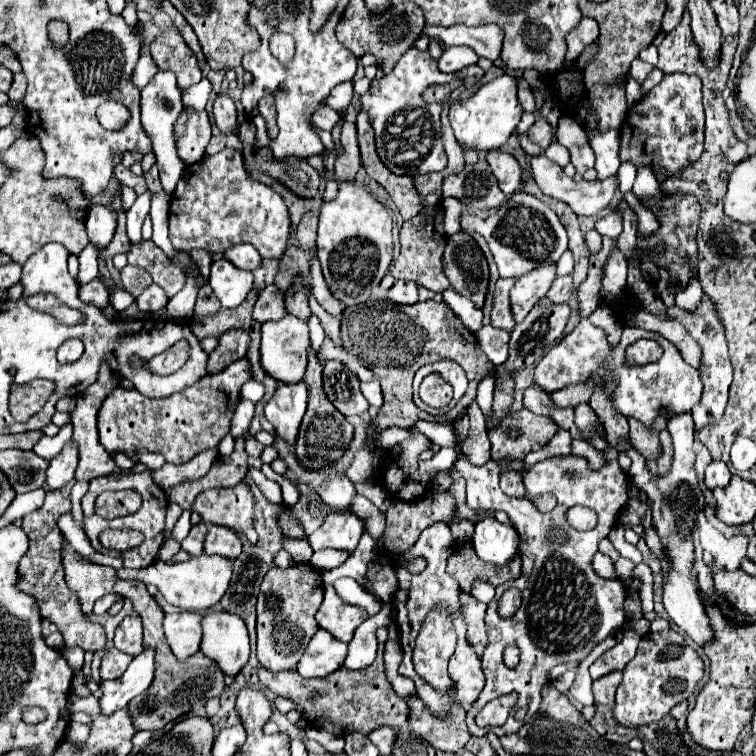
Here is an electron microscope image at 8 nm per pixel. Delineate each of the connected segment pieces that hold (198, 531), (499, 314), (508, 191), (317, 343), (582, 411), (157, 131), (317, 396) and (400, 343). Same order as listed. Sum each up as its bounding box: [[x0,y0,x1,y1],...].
[[181,522,209,556],[491,278,515,332],[487,152,521,196],[309,316,325,352],[575,404,601,440],[141,70,185,196],[295,350,353,468],[341,300,497,483]]

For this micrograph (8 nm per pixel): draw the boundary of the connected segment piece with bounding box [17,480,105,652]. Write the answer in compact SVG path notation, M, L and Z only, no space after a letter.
M69 480L69 484L65 484L59 490L47 492L45 496L45 504L33 512L27 514L23 518L23 530L29 536L29 550L25 552L25 556L19 562L19 582L17 582L17 590L25 592L29 596L35 598L35 602L41 608L41 616L53 624L57 624L57 628L61 630L65 644L67 646L79 646L83 650L89 652L99 652L105 648L105 630L101 624L91 622L83 610L81 610L81 602L77 598L75 592L71 592L65 584L65 572L63 572L63 560L61 560L61 550L63 550L63 534L57 528L57 520L63 512L71 510L71 502L69 502L69 492L71 486L75 484L75 480Z

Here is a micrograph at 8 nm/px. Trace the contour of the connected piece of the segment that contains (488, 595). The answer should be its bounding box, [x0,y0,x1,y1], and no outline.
[471,580,495,602]

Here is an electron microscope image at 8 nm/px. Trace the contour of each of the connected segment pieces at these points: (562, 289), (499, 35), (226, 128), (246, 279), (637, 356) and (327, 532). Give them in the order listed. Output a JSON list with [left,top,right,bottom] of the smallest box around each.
[[547,276,573,304],[423,24,503,60],[213,94,237,134],[209,258,253,308],[627,340,663,364],[307,514,363,552]]

